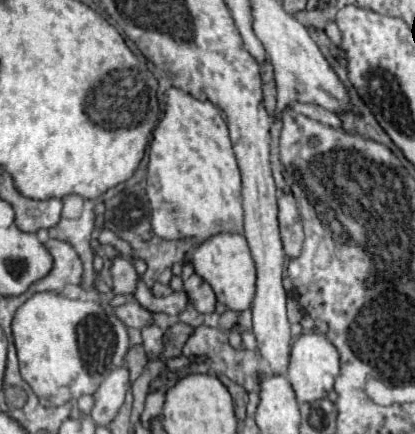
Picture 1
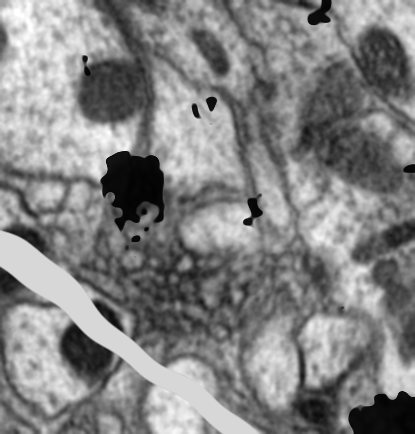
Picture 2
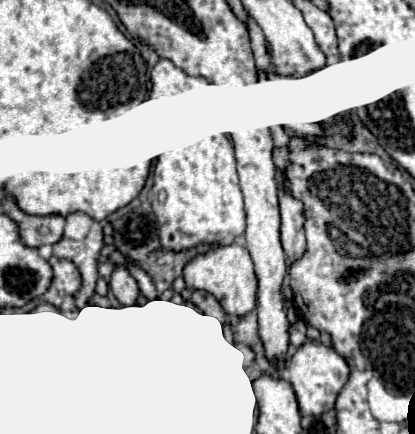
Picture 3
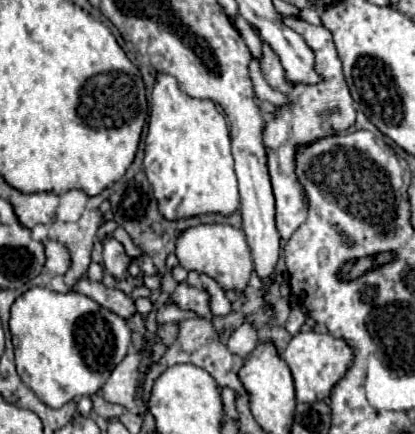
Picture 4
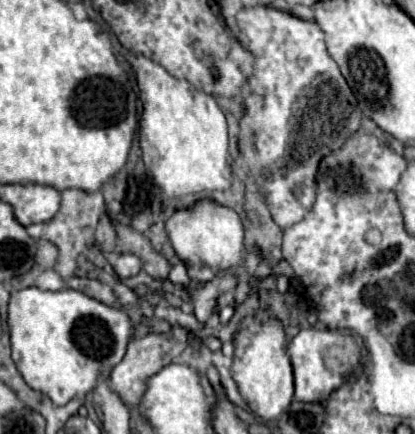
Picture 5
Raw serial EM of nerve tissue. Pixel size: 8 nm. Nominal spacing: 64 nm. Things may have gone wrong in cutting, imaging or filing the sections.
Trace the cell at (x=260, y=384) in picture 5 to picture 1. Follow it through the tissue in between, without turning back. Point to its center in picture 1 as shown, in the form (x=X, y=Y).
(x=278, y=416)

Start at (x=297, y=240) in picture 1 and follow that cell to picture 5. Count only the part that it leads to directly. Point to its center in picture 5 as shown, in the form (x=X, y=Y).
(x=297, y=108)

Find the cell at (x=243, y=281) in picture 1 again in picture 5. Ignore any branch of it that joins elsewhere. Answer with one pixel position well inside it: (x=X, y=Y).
(x=211, y=234)

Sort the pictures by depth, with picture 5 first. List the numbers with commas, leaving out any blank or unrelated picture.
5, 2, 4, 3, 1

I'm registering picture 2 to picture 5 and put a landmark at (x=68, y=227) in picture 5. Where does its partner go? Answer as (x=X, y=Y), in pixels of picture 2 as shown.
(x=75, y=216)

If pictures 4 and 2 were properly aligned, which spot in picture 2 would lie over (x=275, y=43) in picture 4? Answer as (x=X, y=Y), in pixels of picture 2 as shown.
(x=282, y=33)

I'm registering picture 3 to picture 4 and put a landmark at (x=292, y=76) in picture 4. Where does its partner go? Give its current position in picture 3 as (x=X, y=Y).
(x=286, y=54)

